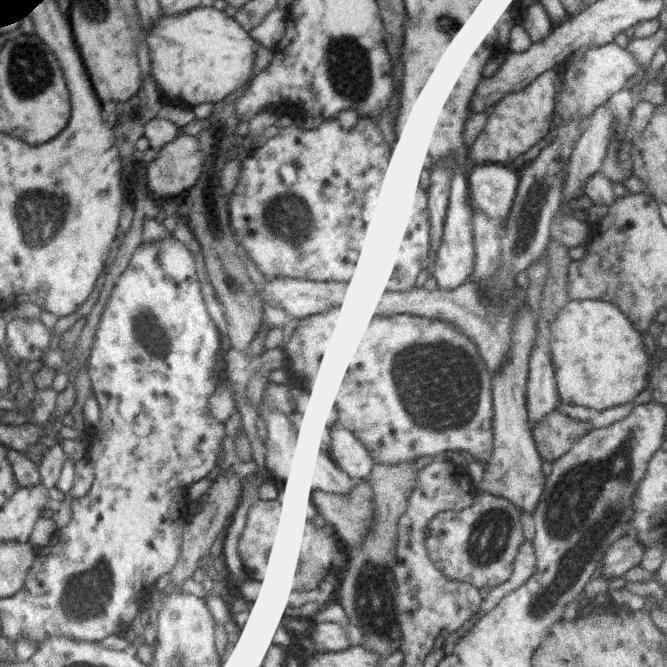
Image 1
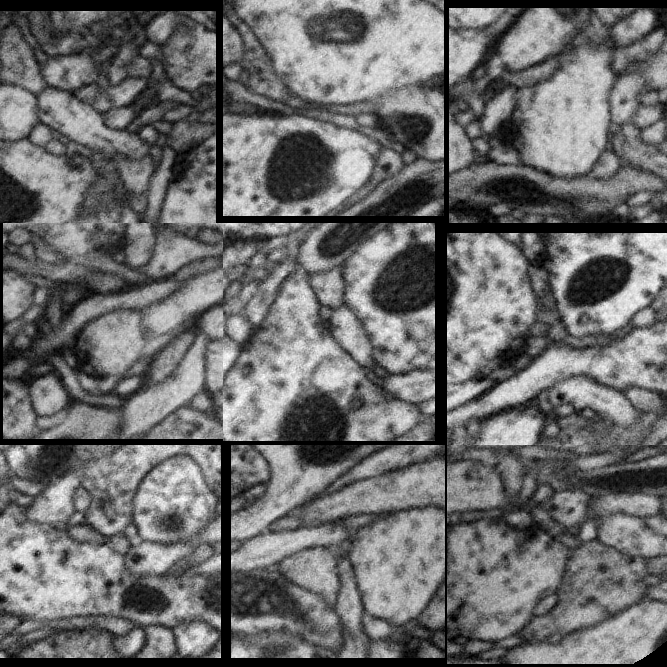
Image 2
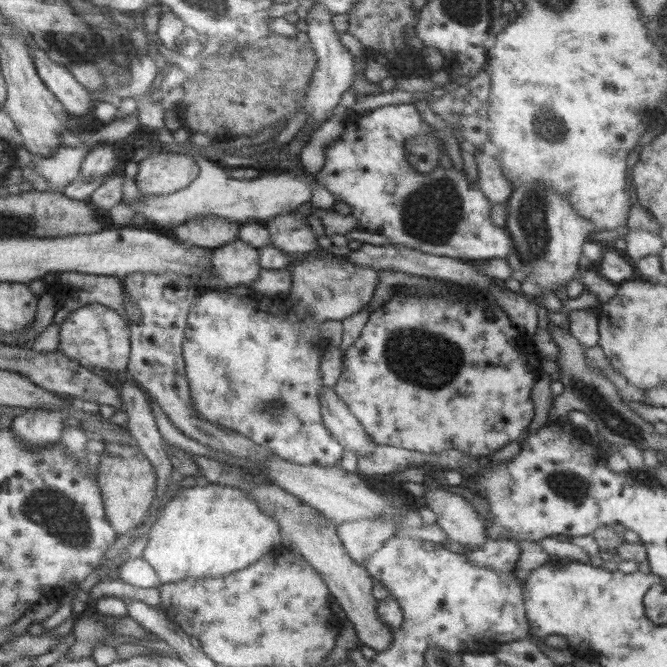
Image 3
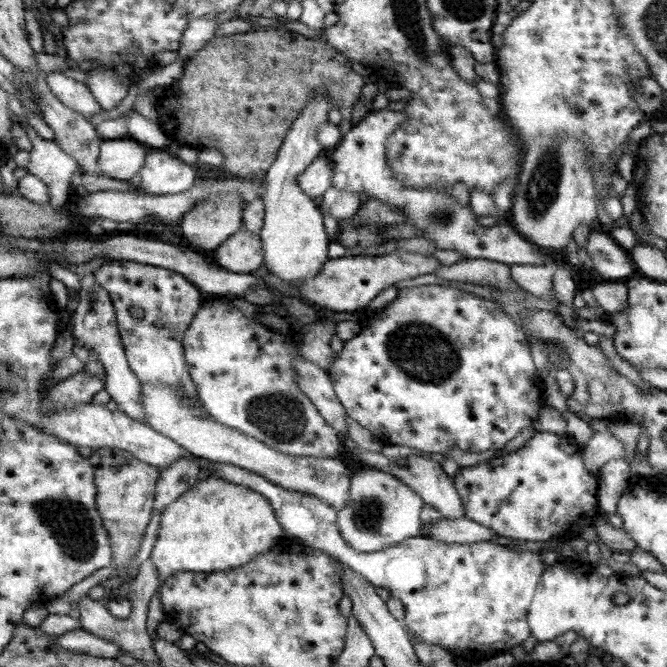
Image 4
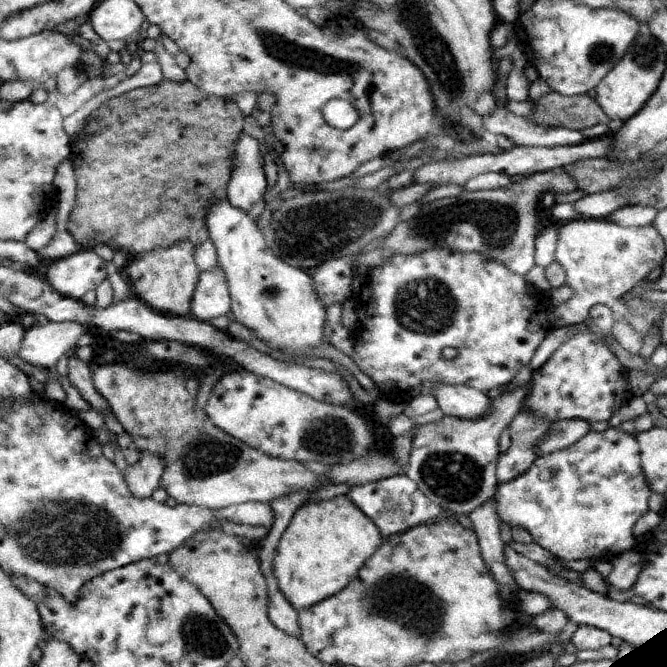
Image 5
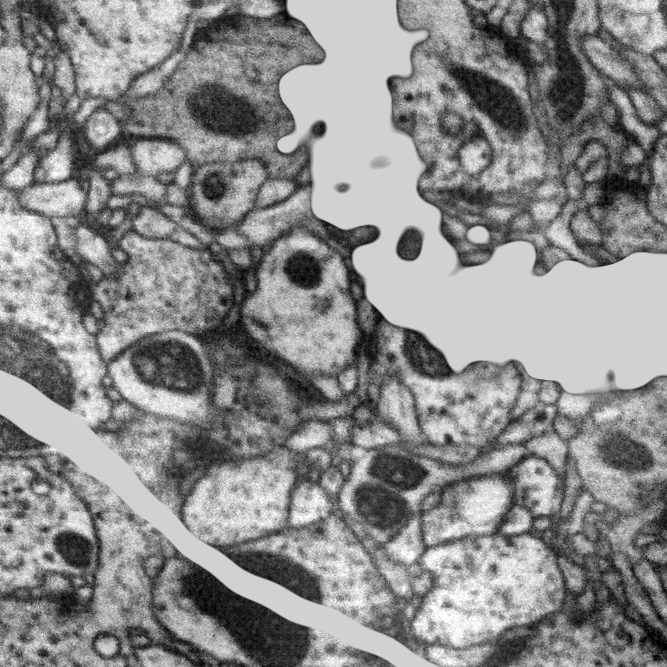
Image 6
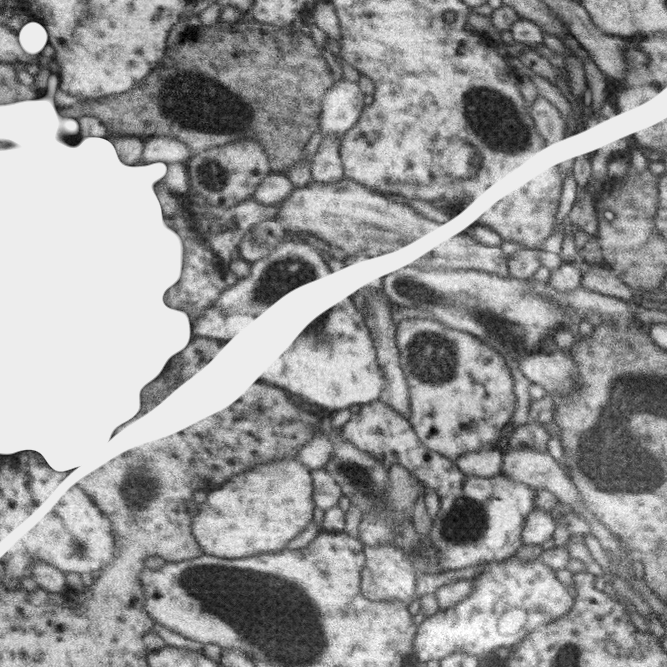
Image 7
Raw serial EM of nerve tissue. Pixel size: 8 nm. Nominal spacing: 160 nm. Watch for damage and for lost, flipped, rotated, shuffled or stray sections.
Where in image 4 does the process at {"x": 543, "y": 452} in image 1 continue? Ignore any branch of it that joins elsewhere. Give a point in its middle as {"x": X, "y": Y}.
{"x": 126, "y": 488}

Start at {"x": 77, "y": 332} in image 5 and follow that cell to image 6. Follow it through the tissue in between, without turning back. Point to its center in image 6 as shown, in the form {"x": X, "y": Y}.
{"x": 68, "y": 200}

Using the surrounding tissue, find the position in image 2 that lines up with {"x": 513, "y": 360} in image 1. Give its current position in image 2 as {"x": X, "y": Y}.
{"x": 373, "y": 492}

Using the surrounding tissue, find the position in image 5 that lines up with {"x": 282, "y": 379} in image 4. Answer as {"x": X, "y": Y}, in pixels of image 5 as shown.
{"x": 309, "y": 398}

